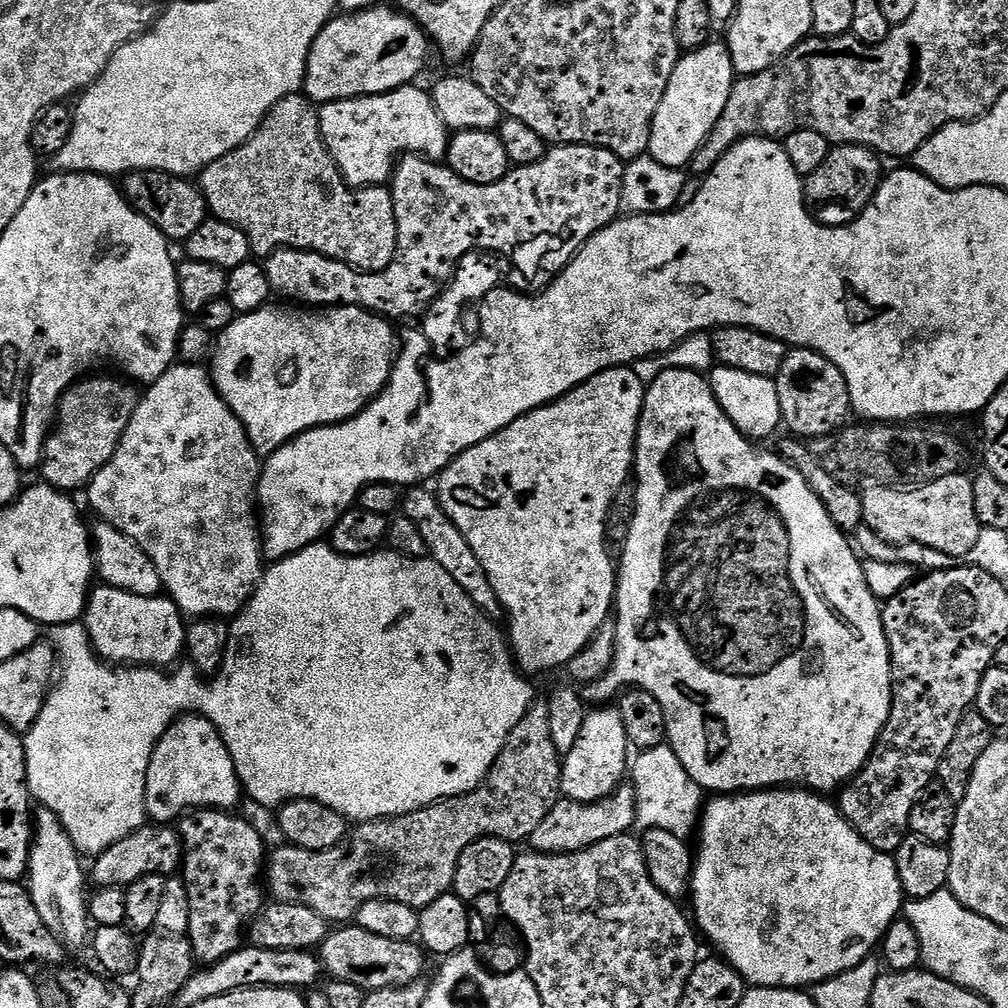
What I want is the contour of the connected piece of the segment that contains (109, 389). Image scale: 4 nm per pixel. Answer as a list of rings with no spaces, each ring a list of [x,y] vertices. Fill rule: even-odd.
[[[84,378],[72,385],[60,400],[54,427],[44,443],[44,457],[38,469],[43,483],[60,492],[75,493],[75,488],[87,489],[94,474],[114,458],[114,450],[130,426],[130,418],[138,403],[135,383],[120,380],[92,380]]]

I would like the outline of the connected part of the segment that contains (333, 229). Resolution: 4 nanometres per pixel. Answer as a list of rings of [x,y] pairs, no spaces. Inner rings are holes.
[[[303,94],[287,96],[275,104],[247,142],[221,160],[210,162],[210,166],[199,173],[198,187],[206,198],[209,213],[230,226],[238,226],[257,257],[267,258],[280,248],[300,248],[303,252],[317,252],[362,272],[386,270],[396,257],[398,226],[391,191],[384,186],[348,186],[324,145],[317,105]]]

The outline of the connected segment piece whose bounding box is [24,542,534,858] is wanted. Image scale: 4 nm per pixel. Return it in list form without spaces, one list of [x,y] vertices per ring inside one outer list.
[[[317,542],[306,546],[301,552],[292,553],[292,555],[287,556],[285,560],[275,561],[275,563],[265,571],[264,575],[261,576],[260,585],[254,590],[254,594],[248,600],[247,606],[231,621],[230,631],[228,633],[228,645],[226,646],[226,654],[224,655],[224,665],[222,665],[219,672],[209,680],[202,678],[200,673],[188,662],[181,663],[179,667],[175,669],[177,672],[174,673],[173,676],[167,676],[167,674],[164,673],[167,671],[161,670],[156,666],[113,666],[111,663],[101,660],[100,657],[96,655],[95,648],[93,648],[92,643],[88,641],[88,631],[85,630],[83,623],[77,622],[75,624],[55,625],[55,627],[51,629],[52,637],[50,637],[50,643],[52,647],[56,649],[58,679],[55,681],[52,691],[48,693],[48,700],[42,706],[42,712],[34,722],[34,726],[24,736],[29,793],[33,801],[39,802],[43,807],[50,809],[51,812],[58,817],[66,832],[70,834],[74,846],[80,853],[85,857],[95,858],[110,846],[114,846],[114,842],[118,842],[122,838],[126,838],[132,832],[137,832],[139,828],[145,827],[146,813],[144,811],[144,799],[146,798],[146,770],[150,766],[150,758],[154,754],[154,750],[158,746],[162,734],[166,734],[166,730],[175,720],[185,714],[195,714],[205,716],[218,730],[218,734],[222,734],[222,738],[230,750],[230,758],[234,758],[234,770],[238,774],[241,789],[246,793],[247,799],[258,802],[262,806],[273,810],[279,809],[281,804],[287,804],[290,800],[317,800],[326,805],[330,810],[347,816],[349,821],[367,822],[369,820],[386,820],[390,816],[401,816],[402,814],[417,812],[426,806],[437,804],[441,798],[465,796],[467,792],[473,792],[473,790],[488,777],[488,772],[494,766],[498,754],[506,747],[506,738],[510,738],[510,730],[514,730],[514,726],[518,726],[518,722],[522,722],[522,718],[527,714],[528,709],[531,708],[534,703],[532,684],[528,681],[531,679],[518,671],[505,633],[501,631],[501,629],[499,632],[492,624],[495,623],[493,623],[489,617],[485,616],[478,606],[474,606],[474,602],[470,602],[470,598],[462,590],[462,586],[458,586],[458,582],[454,582],[454,578],[450,578],[450,574],[446,574],[446,570],[442,570],[442,566],[435,564],[431,558],[411,560],[409,556],[399,556],[397,552],[391,550],[377,550],[370,556],[344,556],[341,552],[334,551],[331,543]]]

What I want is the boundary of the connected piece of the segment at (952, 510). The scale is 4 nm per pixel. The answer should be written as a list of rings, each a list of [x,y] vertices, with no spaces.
[[[964,475],[938,478],[938,482],[908,486],[903,490],[873,483],[863,489],[860,498],[864,524],[892,544],[921,543],[957,558],[967,558],[978,542],[982,525],[974,510],[973,477]]]

